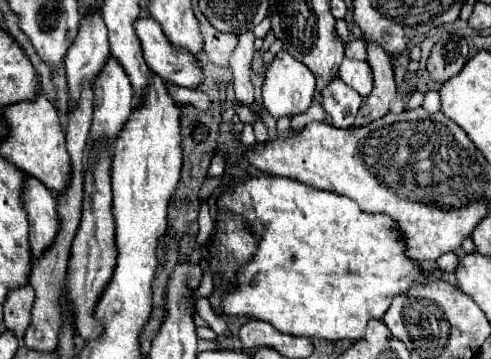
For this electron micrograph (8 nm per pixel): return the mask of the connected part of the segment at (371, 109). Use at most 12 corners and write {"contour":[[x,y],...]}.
{"contour":[[366,41],[374,89],[356,127],[384,117],[396,97],[390,57]]}

